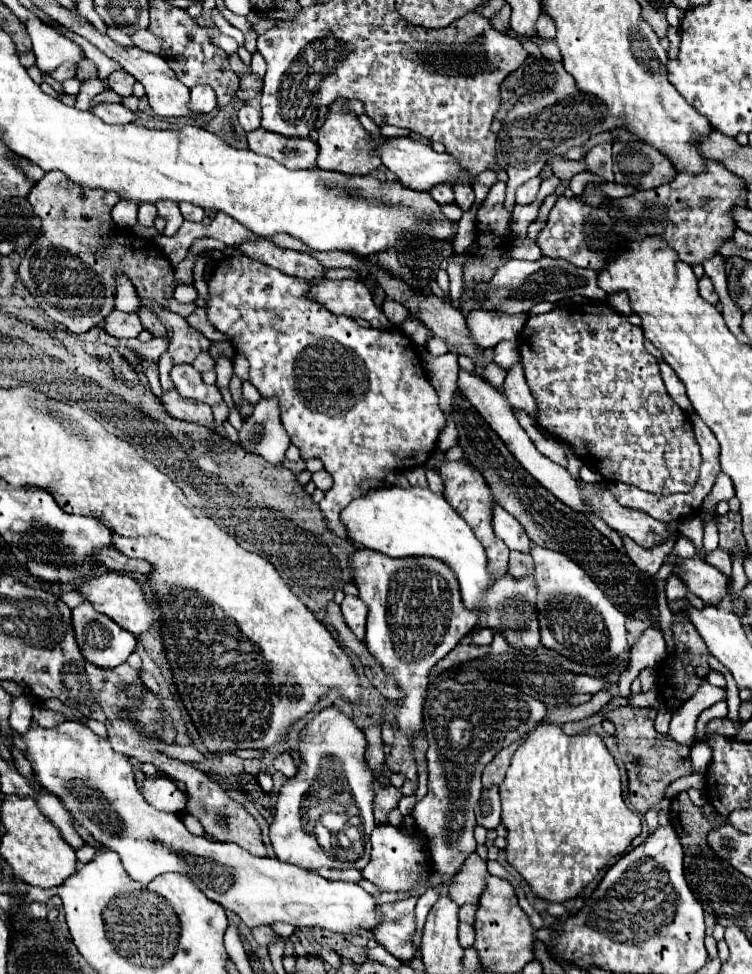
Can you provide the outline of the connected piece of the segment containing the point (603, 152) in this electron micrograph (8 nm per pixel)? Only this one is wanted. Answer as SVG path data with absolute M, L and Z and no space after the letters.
M611 143L595 145L595 147L585 155L585 163L587 163L587 167L589 167L591 173L603 177L606 182L615 181Z

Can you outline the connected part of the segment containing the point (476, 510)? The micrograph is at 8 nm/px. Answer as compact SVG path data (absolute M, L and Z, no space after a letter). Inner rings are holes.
M463 459L461 461L449 461L449 463L443 463L443 467L439 467L439 475L443 479L443 485L445 485L445 501L453 507L455 513L459 513L467 525L473 529L475 537L481 541L481 545L485 547L485 553L487 553L487 561L489 561L489 573L491 573L491 579L499 579L505 575L507 571L507 561L509 561L509 547L505 545L505 541L501 541L495 533L493 533L493 495L489 493L489 487L485 485L485 479L481 477L481 473L477 473L477 469L473 469L473 465L465 463Z

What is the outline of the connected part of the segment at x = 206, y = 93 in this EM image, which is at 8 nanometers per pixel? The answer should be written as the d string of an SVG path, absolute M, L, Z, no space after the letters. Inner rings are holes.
M197 85L191 89L191 99L189 99L189 109L197 115L207 115L213 109L217 109L215 103L215 93L209 85Z

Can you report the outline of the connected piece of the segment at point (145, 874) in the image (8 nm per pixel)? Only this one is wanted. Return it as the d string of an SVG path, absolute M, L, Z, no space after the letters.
M61 723L51 729L33 727L23 735L27 745L27 759L33 765L33 773L43 789L57 795L65 809L69 809L75 819L93 835L93 839L111 851L117 851L121 863L129 877L139 883L149 883L161 873L185 873L209 899L223 905L225 909L237 913L247 927L271 925L275 921L285 921L295 927L323 927L335 933L351 933L355 929L373 929L379 921L377 903L373 895L363 891L357 883L345 881L327 881L317 873L307 869L281 863L275 857L257 857L237 847L233 843L221 843L207 837L191 835L177 815L161 813L145 803L141 793L135 787L135 775L129 759L111 749L109 739L97 737L91 729L81 723Z

